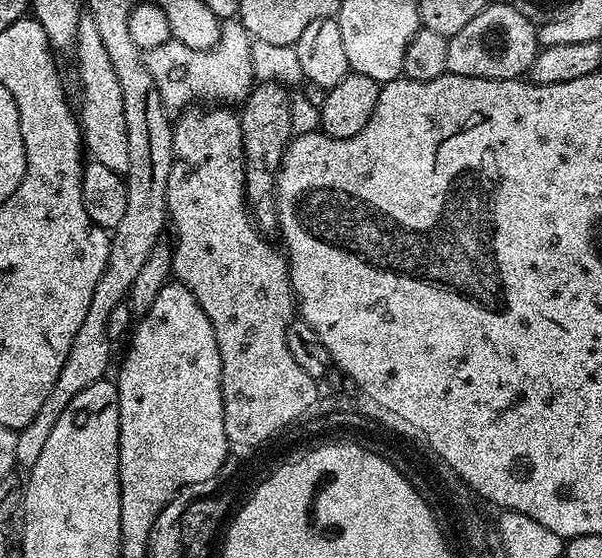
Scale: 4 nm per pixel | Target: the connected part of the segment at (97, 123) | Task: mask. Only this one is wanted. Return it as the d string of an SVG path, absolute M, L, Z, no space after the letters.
M90 16L80 17L73 43L75 50L75 66L79 69L79 86L83 89L83 114L81 110L81 133L83 144L90 161L105 164L119 175L126 175L129 168L129 136L125 132L125 100L121 100L121 83L117 81L117 71L113 68L113 60L109 60L109 52L97 32L97 24Z

